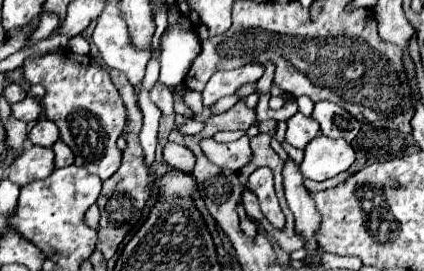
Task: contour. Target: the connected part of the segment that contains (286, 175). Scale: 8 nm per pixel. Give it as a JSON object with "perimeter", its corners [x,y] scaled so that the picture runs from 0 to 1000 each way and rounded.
{"perimeter":[[[682,587],[667,616],[667,683],[672,683],[672,727],[682,749],[682,771],[696,793],[696,845],[719,867],[719,919],[733,926],[733,941],[748,926],[743,852],[757,823],[757,801],[748,793],[743,749],[729,727],[729,705],[715,690],[715,646]]]}

